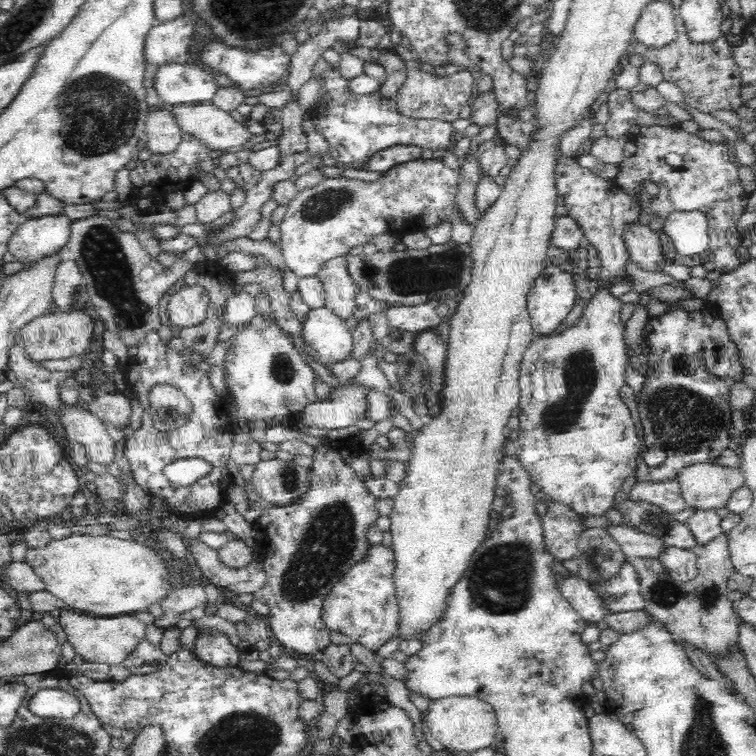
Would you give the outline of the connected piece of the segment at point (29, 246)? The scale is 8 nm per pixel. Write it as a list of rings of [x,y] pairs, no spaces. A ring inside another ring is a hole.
[[[66,215],[29,216],[20,223],[6,246],[18,261],[32,260],[60,250],[70,237],[71,220]]]

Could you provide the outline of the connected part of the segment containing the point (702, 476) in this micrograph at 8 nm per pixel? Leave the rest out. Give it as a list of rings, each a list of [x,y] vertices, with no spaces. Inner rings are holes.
[[[714,463],[692,464],[676,477],[686,507],[694,511],[727,507],[732,492],[745,484],[745,477],[737,468]]]

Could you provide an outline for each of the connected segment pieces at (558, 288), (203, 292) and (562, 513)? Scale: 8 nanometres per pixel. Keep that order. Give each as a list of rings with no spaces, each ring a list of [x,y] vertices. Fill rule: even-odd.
[[[556,262],[538,275],[526,296],[532,336],[552,335],[564,322],[578,298],[573,275],[562,272]]]
[[[192,284],[169,293],[166,312],[170,324],[186,330],[207,318],[210,304],[209,292],[202,285]]]
[[[550,504],[541,525],[544,546],[553,560],[564,562],[575,558],[580,535],[585,531],[581,519],[566,506]]]

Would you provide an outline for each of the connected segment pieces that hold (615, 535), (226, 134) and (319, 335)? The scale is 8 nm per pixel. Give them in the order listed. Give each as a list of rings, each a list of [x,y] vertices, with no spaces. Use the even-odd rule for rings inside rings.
[[[610,525],[602,529],[606,531],[608,539],[618,543],[628,560],[656,558],[664,546],[660,539],[640,532],[634,527],[628,527],[628,525]]]
[[[213,104],[206,106],[172,106],[183,132],[196,135],[211,149],[240,148],[252,140],[251,130],[245,123],[238,123],[230,113],[219,110]]]
[[[310,309],[302,323],[303,340],[316,352],[320,364],[342,362],[352,352],[352,333],[330,309]]]

